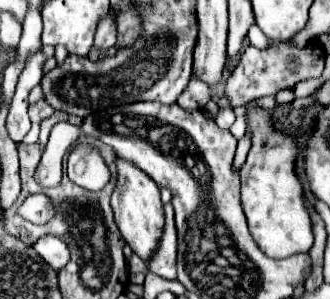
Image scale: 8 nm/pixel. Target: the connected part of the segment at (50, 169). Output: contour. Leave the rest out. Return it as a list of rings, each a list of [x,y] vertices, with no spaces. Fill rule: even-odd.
[[[50,136],[48,146],[44,150],[44,156],[40,160],[40,166],[36,170],[36,180],[42,186],[56,186],[62,178],[62,158],[70,150],[70,146],[76,142],[78,136],[66,136],[66,140],[60,136]]]

